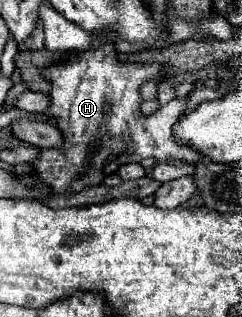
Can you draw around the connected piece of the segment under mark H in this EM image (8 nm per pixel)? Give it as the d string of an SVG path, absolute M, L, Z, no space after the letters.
M102 34L102 40L104 44L100 48L86 50L80 58L72 58L68 64L44 70L44 76L52 82L52 100L46 114L60 120L58 128L64 136L64 148L42 148L34 166L42 176L42 182L54 192L78 192L86 186L96 186L122 164L140 162L150 156L156 160L202 162L202 156L196 150L184 148L172 140L176 116L182 114L191 93L181 99L172 99L144 118L140 114L138 88L146 80L162 80L162 68L158 64L122 64L112 48L112 36Z

